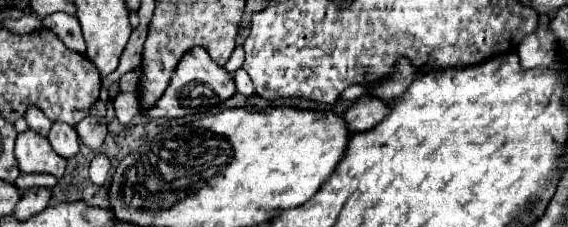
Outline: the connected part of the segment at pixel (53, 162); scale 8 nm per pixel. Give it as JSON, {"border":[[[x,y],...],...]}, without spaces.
{"border":[[[26,131],[16,139],[16,161],[20,173],[48,173],[60,179],[66,169],[66,159],[54,153],[46,137]]]}

